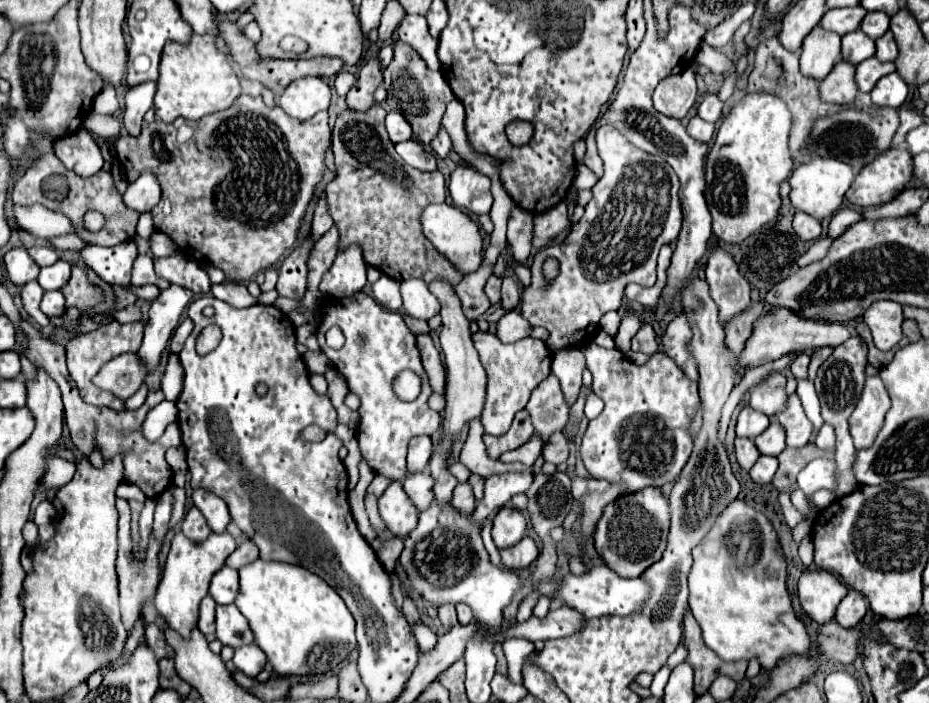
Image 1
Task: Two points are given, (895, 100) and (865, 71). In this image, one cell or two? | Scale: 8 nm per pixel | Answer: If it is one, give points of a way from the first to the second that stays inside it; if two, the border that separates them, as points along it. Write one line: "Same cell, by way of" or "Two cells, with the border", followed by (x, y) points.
Two cells, with the border (870, 93), (874, 89), (874, 86), (876, 86), (876, 84), (881, 79), (883, 79), (884, 76), (896, 72)

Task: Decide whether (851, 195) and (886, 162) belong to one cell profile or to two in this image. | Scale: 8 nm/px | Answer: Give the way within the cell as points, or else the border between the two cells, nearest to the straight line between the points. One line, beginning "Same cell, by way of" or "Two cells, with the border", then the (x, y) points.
Same cell, by way of (866, 191)

